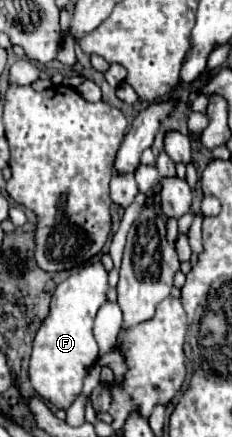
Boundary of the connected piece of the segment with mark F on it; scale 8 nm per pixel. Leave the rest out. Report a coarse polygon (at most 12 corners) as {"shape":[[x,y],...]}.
{"shape":[[108,273],[56,287],[34,337],[30,383],[68,409],[98,361],[92,323]]}

